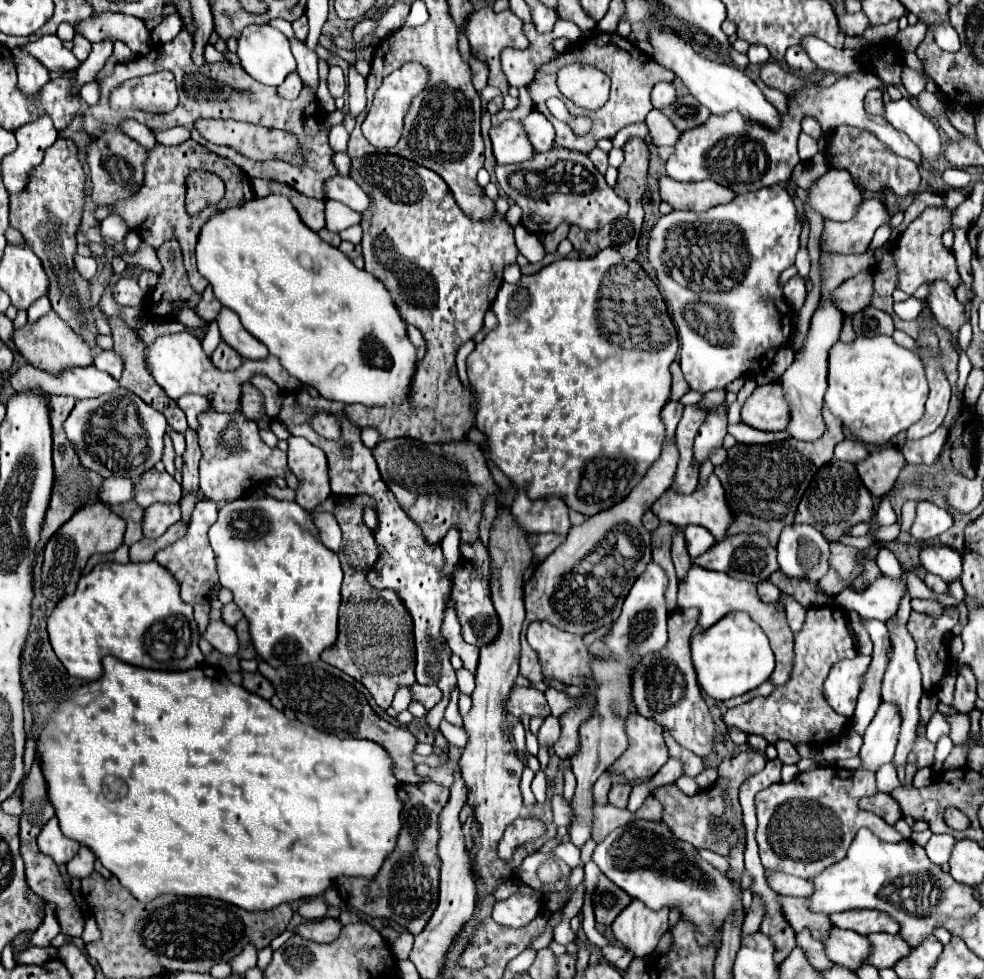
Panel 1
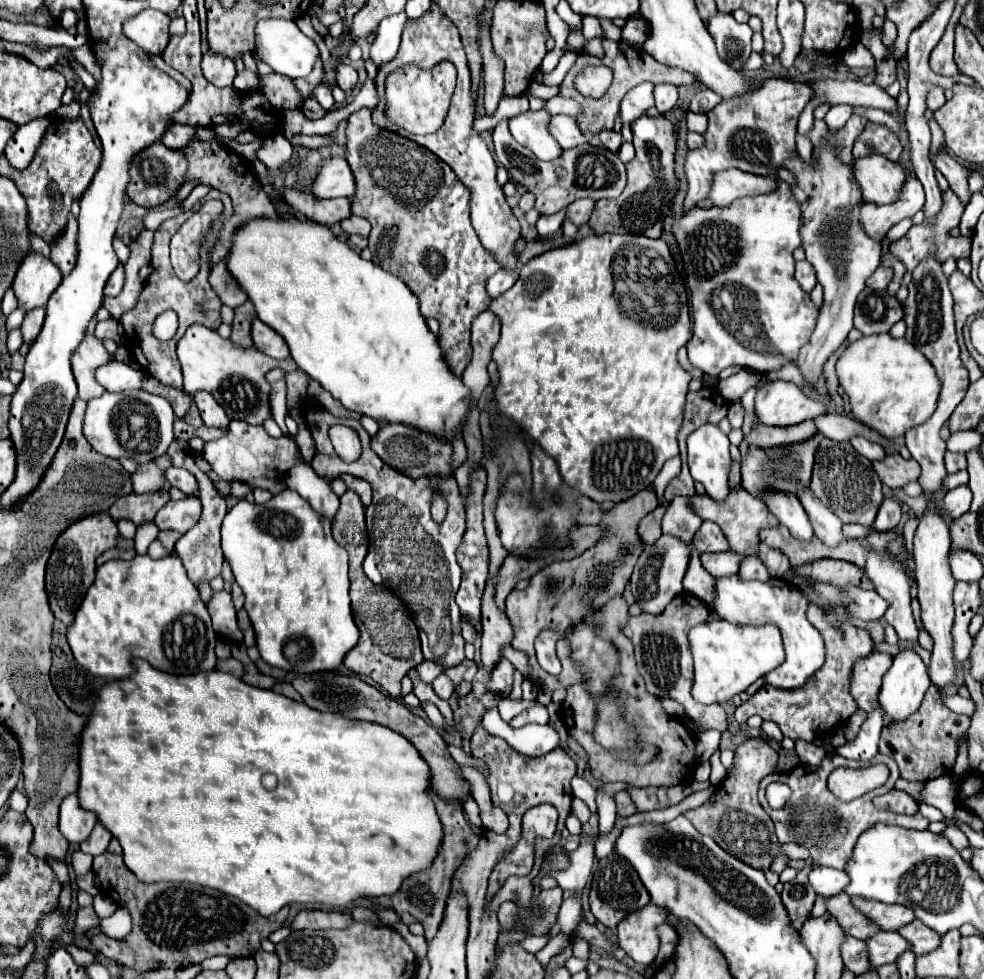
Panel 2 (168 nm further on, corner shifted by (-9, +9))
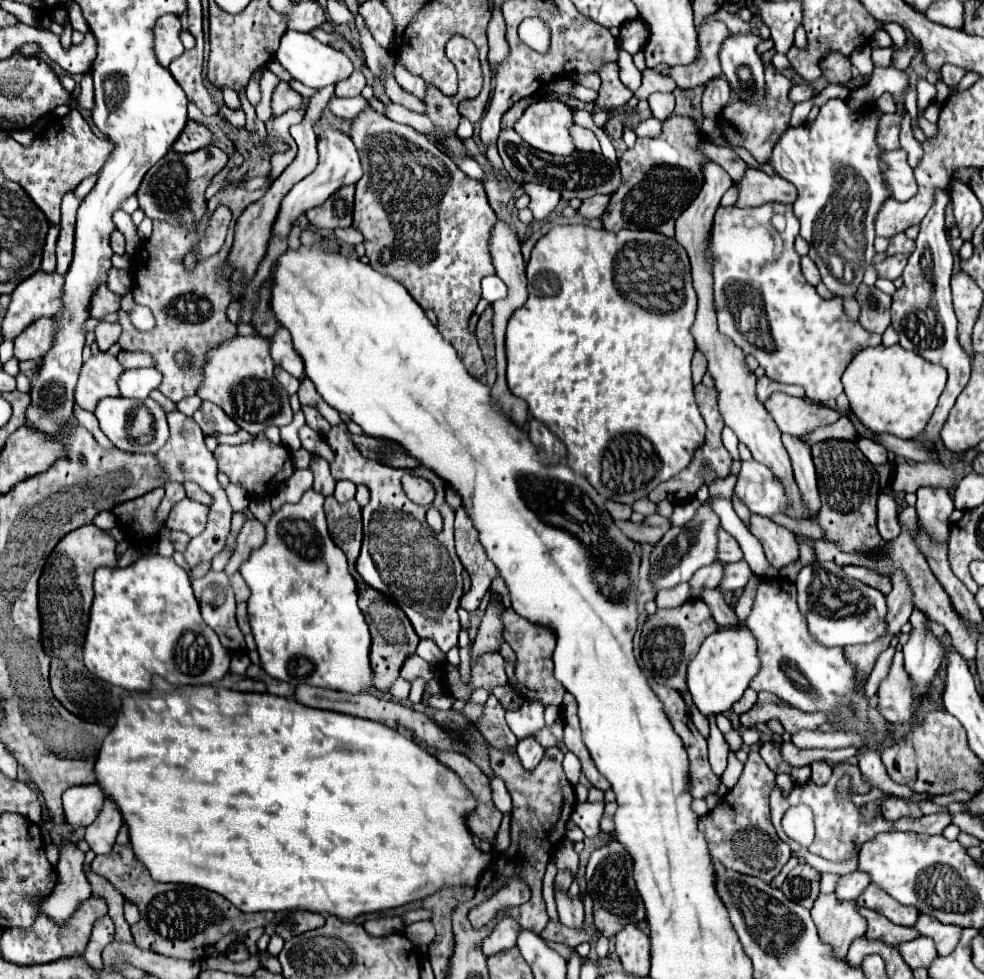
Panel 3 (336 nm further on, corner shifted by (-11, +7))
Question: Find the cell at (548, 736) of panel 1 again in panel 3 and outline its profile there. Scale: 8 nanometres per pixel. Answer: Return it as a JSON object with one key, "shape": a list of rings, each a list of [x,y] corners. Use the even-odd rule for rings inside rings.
{"shape":[[[531,734],[523,740],[519,740],[519,760],[525,770],[533,770],[545,754],[545,748],[537,742],[537,738]]]}

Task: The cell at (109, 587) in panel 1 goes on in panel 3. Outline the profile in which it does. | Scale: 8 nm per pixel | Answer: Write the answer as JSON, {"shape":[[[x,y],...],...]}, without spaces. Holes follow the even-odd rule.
{"shape":[[[141,556],[127,568],[99,568],[95,572],[95,600],[83,644],[83,660],[91,674],[131,692],[151,688],[151,674],[159,674],[169,684],[213,684],[229,672],[231,654],[223,648],[215,632],[203,622],[189,574],[165,556]]]}

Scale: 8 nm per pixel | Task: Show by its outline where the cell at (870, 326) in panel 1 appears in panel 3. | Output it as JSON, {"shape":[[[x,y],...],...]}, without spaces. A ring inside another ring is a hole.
{"shape":[[[861,284],[855,300],[861,306],[859,324],[871,334],[883,334],[891,324],[891,296],[877,290],[875,286]]]}

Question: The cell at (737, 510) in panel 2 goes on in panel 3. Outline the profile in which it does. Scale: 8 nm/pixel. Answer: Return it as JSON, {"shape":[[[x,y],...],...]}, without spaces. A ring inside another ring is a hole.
{"shape":[[[751,514],[749,530],[761,542],[763,552],[773,568],[779,570],[799,558],[799,544],[795,540],[795,534],[775,524],[771,518]]]}

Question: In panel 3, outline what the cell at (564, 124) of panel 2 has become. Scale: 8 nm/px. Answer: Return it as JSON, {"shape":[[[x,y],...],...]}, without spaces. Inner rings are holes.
{"shape":[[[573,124],[571,126],[571,138],[573,138],[573,144],[575,144],[575,148],[579,152],[595,152],[595,154],[601,152],[599,140],[597,140],[597,136],[589,128]]]}

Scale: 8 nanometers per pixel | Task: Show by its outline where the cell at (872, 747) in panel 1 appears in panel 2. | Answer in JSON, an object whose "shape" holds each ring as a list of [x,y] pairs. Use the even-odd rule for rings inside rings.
{"shape":[[[901,650],[893,658],[893,666],[883,678],[883,688],[879,694],[881,708],[887,720],[899,722],[913,714],[931,686],[927,666],[921,656],[913,650]]]}

